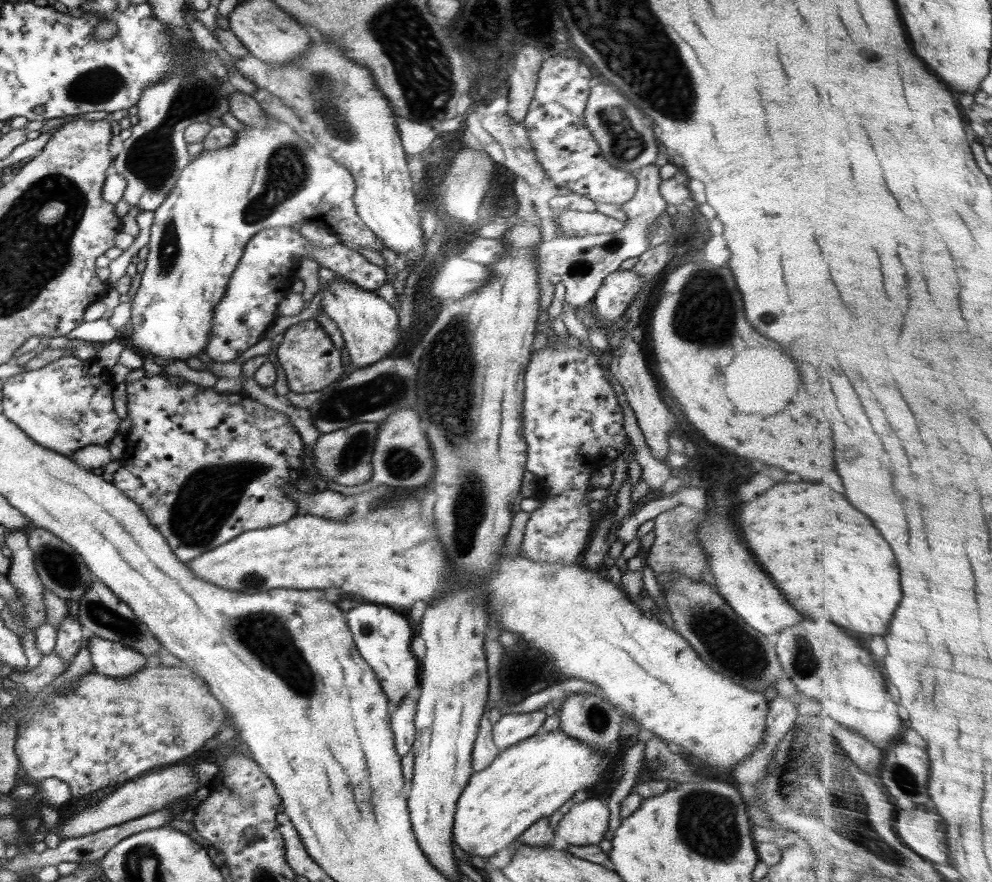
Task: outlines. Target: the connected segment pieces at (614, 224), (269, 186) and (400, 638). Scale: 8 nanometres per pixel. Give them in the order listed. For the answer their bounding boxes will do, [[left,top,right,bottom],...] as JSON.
[[556,207,625,237],[129,113,389,362],[344,603,420,715]]

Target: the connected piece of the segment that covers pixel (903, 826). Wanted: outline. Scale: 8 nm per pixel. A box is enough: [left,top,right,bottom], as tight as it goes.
[897,806,950,864]

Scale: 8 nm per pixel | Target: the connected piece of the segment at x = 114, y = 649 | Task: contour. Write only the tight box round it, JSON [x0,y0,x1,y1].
[86,634,147,678]

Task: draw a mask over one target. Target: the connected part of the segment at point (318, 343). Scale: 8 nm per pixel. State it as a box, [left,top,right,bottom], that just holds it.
[276,321,348,394]

